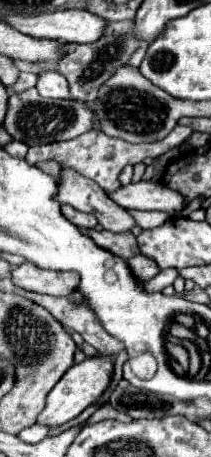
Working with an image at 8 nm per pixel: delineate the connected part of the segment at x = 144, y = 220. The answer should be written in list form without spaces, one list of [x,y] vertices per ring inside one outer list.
[[[128,210],[128,212],[143,230],[155,228],[165,223],[169,218],[171,219],[171,216],[159,211]]]

